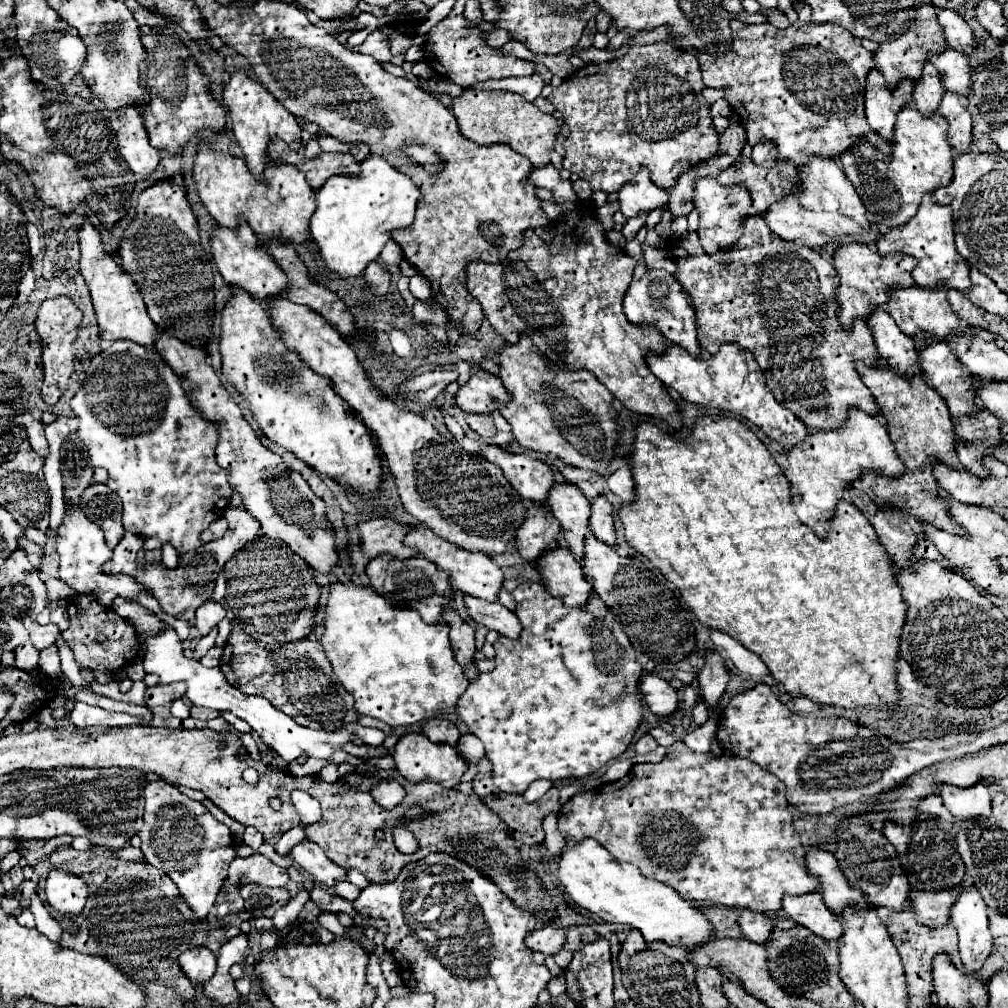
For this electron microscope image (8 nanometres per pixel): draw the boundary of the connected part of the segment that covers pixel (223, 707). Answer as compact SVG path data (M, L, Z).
M167 627L165 631L157 633L157 637L149 637L145 639L145 671L147 673L155 673L161 679L161 685L169 685L175 681L185 681L187 683L187 697L191 699L193 705L201 705L201 707L211 707L211 709L219 709L219 711L229 711L233 715L237 715L239 719L247 721L253 731L259 733L259 737L275 749L275 753L279 757L283 757L287 763L295 761L301 755L307 757L329 757L333 751L341 749L343 743L351 741L353 737L359 737L363 743L371 743L371 745L381 745L385 739L385 733L373 727L363 727L359 723L353 723L341 731L313 731L307 727L297 725L291 717L287 717L285 713L281 713L279 709L275 709L267 699L257 697L257 695L245 695L239 689L235 689L233 685L227 683L225 675L221 673L219 667L203 667L199 661L187 659L183 655L183 647L181 641L177 637L177 633Z

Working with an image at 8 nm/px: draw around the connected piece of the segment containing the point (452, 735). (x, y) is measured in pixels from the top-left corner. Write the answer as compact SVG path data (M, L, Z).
M431 719L431 721L423 723L423 733L433 743L447 743L447 745L455 747L459 741L459 729L447 719Z

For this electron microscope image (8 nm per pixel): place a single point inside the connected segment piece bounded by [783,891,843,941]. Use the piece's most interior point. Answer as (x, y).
(808, 910)

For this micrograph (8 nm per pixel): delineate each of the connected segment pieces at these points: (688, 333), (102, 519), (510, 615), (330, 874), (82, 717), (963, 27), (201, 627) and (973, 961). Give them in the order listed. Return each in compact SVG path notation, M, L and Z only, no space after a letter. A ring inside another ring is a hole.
M651 269L649 277L633 281L631 287L627 289L623 309L625 309L625 315L627 315L629 321L633 321L633 323L653 323L653 327L657 327L661 331L661 335L667 337L671 343L685 347L685 351L689 351L691 355L701 355L701 347L697 343L697 321L695 321L695 311L689 303L689 295L677 283L677 279L673 275L669 275L667 271Z
M93 483L83 491L81 501L85 501L83 513L89 515L93 523L97 523L105 533L105 543L113 549L123 537L121 523L121 501L115 493L107 489L103 483Z
M465 597L465 607L477 625L497 631L503 637L519 639L521 623L515 617L515 613L503 607L501 603L491 603L491 601L477 599L477 597Z
M303 839L299 845L295 845L289 857L295 861L295 865L305 869L325 887L333 887L335 883L347 879L347 871L339 865L333 865L331 859L321 851L321 847L317 847L315 843L311 843L307 839Z
M77 703L71 711L69 723L77 729L85 727L125 727L125 725L141 725L143 719L127 715L127 713L111 713L101 707L91 707L87 703Z
M937 9L937 19L939 19L939 25L945 29L949 47L953 47L961 53L967 53L967 55L973 47L977 47L971 27L965 23L965 19L959 13L955 13L951 9Z
M209 601L209 603L203 603L199 609L197 609L197 631L201 633L201 635L209 635L211 633L211 629L213 627L217 627L217 623L223 619L227 615L227 611L219 605L219 603L213 603L213 601Z
M959 889L959 899L951 907L951 923L959 933L959 953L965 969L977 973L993 947L987 905L977 889Z

